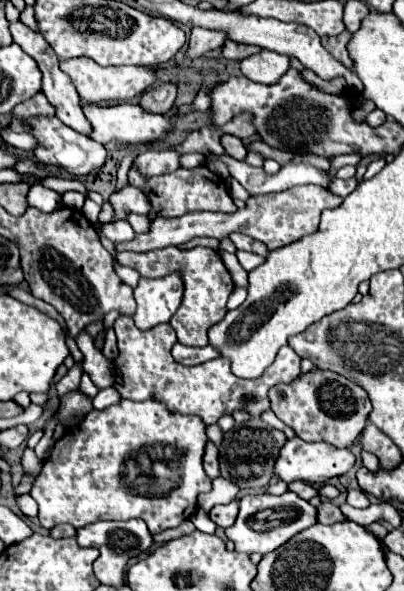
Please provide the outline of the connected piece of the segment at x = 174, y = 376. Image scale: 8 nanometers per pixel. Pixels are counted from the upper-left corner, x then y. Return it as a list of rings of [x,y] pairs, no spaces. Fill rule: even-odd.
[[[119,316],[113,324],[117,334],[119,356],[113,360],[115,384],[113,388],[121,398],[147,400],[149,396],[167,404],[169,410],[179,414],[195,414],[205,424],[217,422],[223,414],[231,414],[237,408],[247,410],[251,416],[259,416],[269,408],[267,392],[273,384],[291,382],[301,374],[301,358],[291,346],[283,346],[275,362],[257,378],[241,380],[231,372],[231,362],[227,358],[217,358],[199,366],[181,366],[173,360],[171,348],[177,342],[171,324],[157,324],[151,330],[139,330],[129,316]]]

